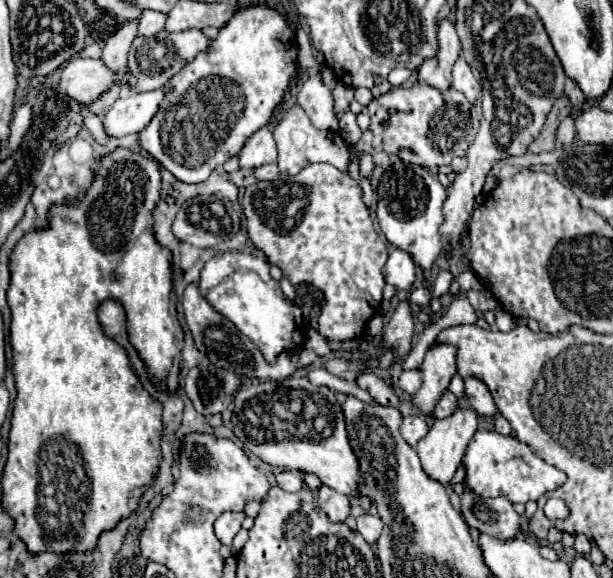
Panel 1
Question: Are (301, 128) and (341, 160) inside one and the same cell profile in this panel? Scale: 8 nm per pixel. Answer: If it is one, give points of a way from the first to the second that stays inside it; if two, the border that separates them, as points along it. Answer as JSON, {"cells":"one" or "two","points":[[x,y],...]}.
{"cells":"one","points":[[314,135]]}

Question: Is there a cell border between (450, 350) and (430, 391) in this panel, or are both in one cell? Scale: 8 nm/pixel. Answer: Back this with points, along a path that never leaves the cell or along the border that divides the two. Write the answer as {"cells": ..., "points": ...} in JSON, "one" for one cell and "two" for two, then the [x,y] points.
{"cells":"one","points":[[430,373]]}

